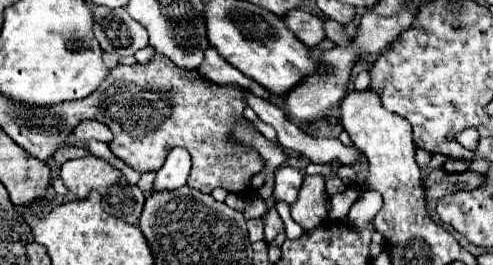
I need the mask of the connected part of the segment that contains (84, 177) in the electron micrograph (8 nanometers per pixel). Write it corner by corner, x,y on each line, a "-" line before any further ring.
85,156
85,158
75,158
75,160
67,160
61,166
61,180
67,186
67,190
71,194
75,194
77,198
85,198
89,194
89,190
99,190
101,192
101,204
105,208
107,214
121,218
129,224
137,224
141,210
143,210
143,202
145,196
139,190
139,186
133,186
125,180
125,176
121,174
121,170
117,170
115,166
111,166
109,162
95,158
95,156

